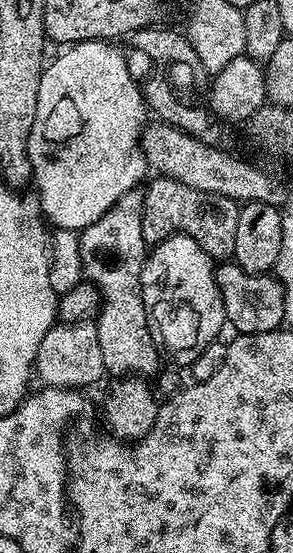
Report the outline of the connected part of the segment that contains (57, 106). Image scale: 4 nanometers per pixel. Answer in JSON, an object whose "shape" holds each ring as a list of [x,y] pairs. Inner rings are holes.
{"shape":[[[82,40],[79,44],[72,44],[55,61],[48,63],[41,74],[41,90],[37,90],[37,118],[33,118],[33,134],[31,135],[31,174],[33,188],[37,193],[39,207],[46,219],[59,228],[68,228],[72,234],[78,234],[89,227],[101,214],[105,214],[125,194],[136,191],[144,183],[143,175],[148,175],[147,159],[143,153],[143,130],[149,123],[149,109],[143,98],[143,89],[133,75],[128,57],[114,43],[106,40]]]}

